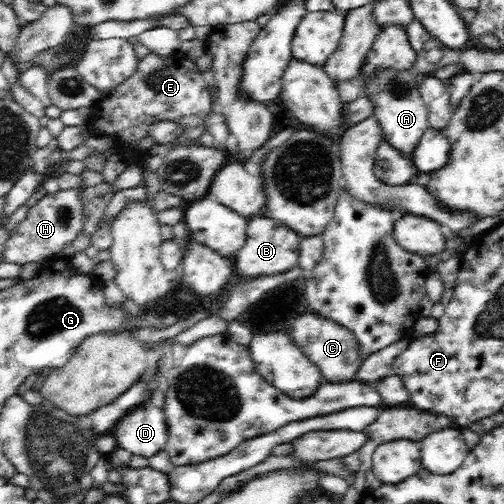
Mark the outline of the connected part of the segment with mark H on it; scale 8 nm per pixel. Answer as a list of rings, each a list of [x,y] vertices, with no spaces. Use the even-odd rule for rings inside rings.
[[[60,189],[54,194],[47,194],[29,209],[26,218],[16,226],[5,242],[2,260],[23,265],[36,262],[43,264],[61,256],[61,250],[82,231],[81,190]]]

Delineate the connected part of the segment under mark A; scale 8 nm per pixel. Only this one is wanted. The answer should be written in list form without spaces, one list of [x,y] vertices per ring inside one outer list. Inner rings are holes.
[[[412,70],[385,71],[377,75],[377,80],[362,90],[374,101],[374,115],[380,121],[383,130],[383,140],[394,149],[412,160],[412,154],[420,143],[422,136],[427,134],[430,123],[425,102],[419,93],[416,76]]]

